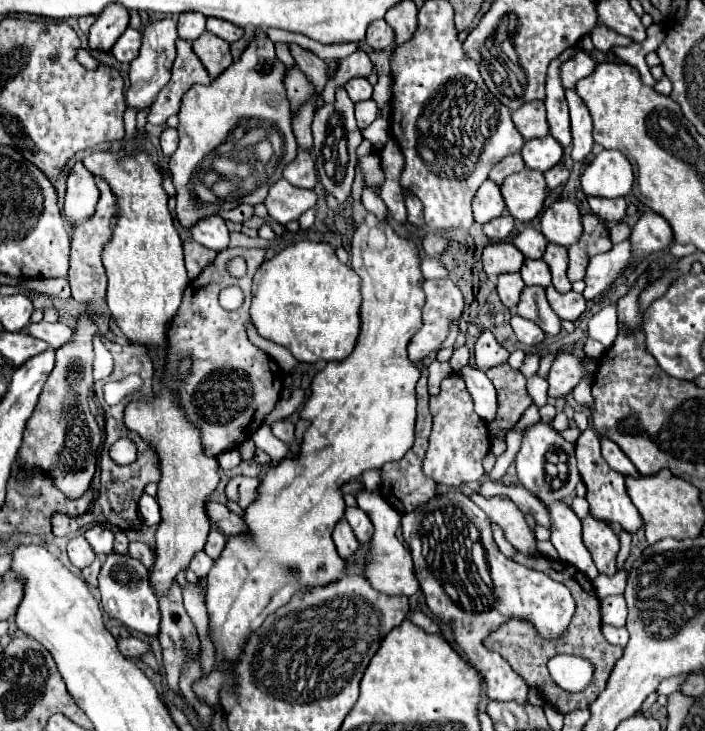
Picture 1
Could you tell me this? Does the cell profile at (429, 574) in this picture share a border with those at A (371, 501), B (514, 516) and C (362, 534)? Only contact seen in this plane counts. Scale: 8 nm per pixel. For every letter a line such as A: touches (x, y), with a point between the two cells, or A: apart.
A: touches (413, 568)
B: touches (481, 508)
C: apart

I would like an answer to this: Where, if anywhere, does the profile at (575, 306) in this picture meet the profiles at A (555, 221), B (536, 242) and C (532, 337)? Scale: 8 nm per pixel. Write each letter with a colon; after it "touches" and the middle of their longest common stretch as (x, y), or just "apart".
A: apart
B: apart
C: apart

